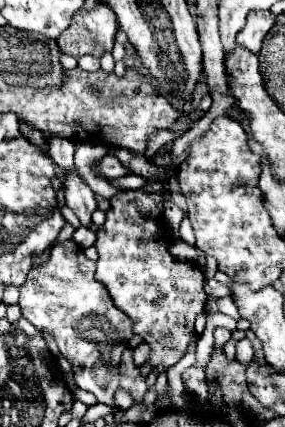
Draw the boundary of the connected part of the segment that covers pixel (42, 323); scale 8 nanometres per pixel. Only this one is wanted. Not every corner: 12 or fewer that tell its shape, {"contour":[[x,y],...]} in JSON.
{"contour":[[72,239],[20,287],[78,387],[114,405],[132,323]]}

